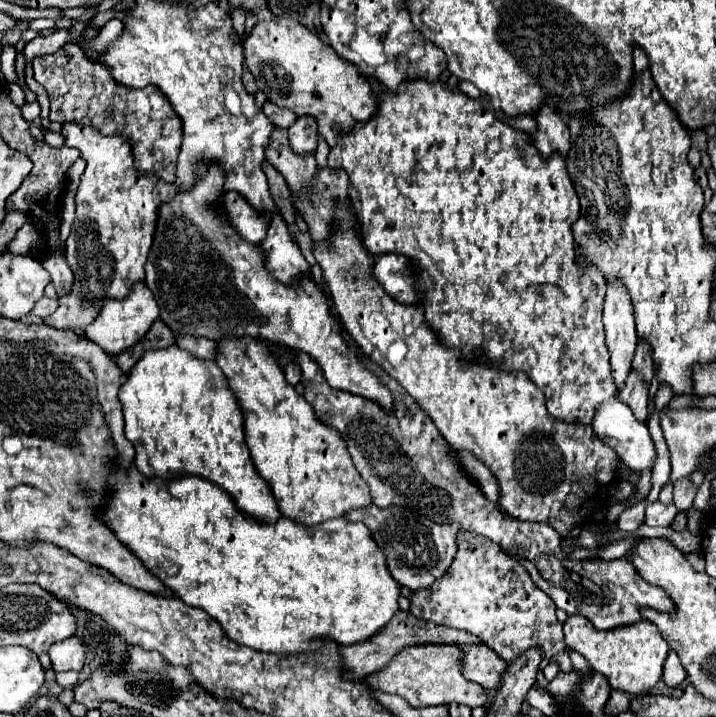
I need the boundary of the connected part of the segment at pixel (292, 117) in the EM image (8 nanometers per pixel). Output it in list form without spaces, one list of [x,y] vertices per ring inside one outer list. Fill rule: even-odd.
[[[266,102],[266,104],[262,106],[262,110],[264,110],[264,114],[268,116],[268,120],[272,120],[272,124],[276,124],[276,126],[280,126],[280,128],[290,128],[290,126],[296,122],[296,114],[294,114],[292,110],[280,108],[280,106],[272,104],[272,102]]]

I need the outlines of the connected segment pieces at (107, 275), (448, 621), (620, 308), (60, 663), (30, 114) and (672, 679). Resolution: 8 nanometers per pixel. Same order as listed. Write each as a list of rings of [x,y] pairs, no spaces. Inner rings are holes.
[[[62,124],[64,146],[78,148],[86,160],[78,194],[76,220],[66,240],[66,260],[74,272],[72,292],[58,300],[58,310],[44,322],[62,330],[78,330],[92,324],[106,298],[124,298],[132,284],[144,280],[144,264],[152,246],[158,208],[176,196],[176,184],[164,184],[156,176],[140,176],[132,160],[132,144],[126,136],[100,136],[86,124]]]
[[[460,530],[456,536],[458,552],[444,576],[426,590],[416,590],[410,598],[410,612],[420,620],[430,620],[448,628],[466,630],[478,636],[488,648],[498,652],[506,662],[530,646],[540,646],[544,656],[552,658],[566,650],[562,642],[562,624],[556,620],[556,606],[548,594],[534,586],[528,572],[496,544]]]
[[[608,284],[604,300],[606,346],[610,350],[612,374],[618,388],[624,388],[632,356],[636,350],[636,324],[632,320],[632,300],[624,292],[624,284]]]
[[[76,636],[58,640],[48,650],[54,670],[80,670],[84,666],[84,648]]]
[[[37,101],[33,103],[26,102],[25,105],[22,107],[21,111],[23,118],[29,124],[40,115],[41,106]]]
[[[670,650],[668,658],[666,658],[666,662],[664,662],[662,680],[664,680],[670,688],[676,688],[684,678],[686,678],[686,672],[684,672],[684,668],[682,668],[682,664],[680,664],[680,658],[678,658],[676,652]]]

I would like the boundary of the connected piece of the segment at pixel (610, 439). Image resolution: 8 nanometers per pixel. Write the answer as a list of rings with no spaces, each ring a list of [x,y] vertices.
[[[612,396],[612,400],[606,400],[604,404],[596,406],[596,412],[594,412],[594,418],[592,418],[592,428],[594,428],[596,436],[600,436],[600,440],[604,444],[614,448],[616,454],[620,456],[620,460],[626,466],[630,466],[632,470],[642,472],[642,470],[654,466],[656,448],[654,448],[654,442],[650,438],[650,432],[648,432],[646,424],[638,422],[634,418],[632,410],[628,406],[624,406],[624,402],[618,396]]]

